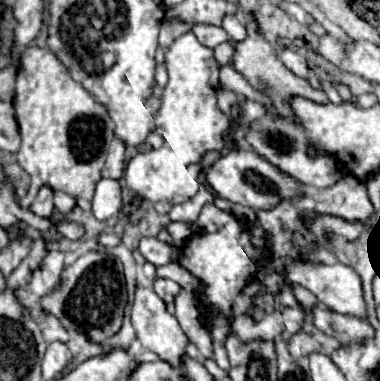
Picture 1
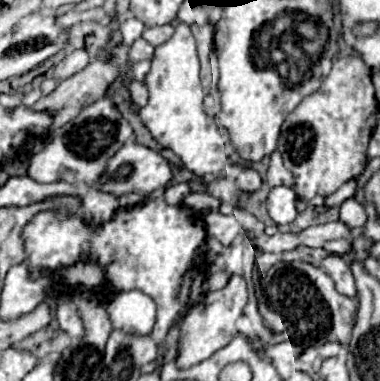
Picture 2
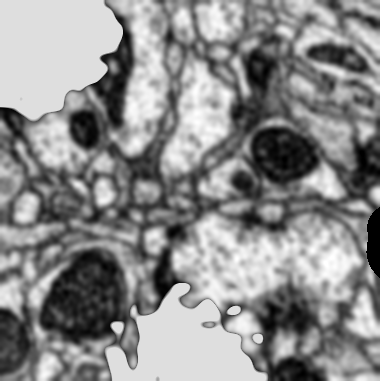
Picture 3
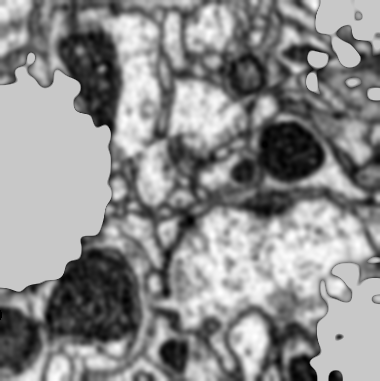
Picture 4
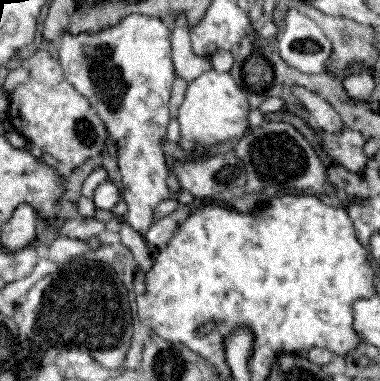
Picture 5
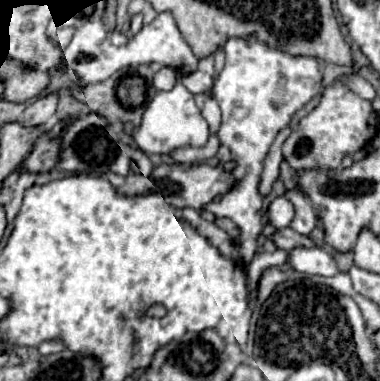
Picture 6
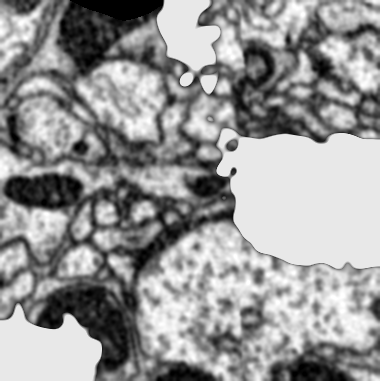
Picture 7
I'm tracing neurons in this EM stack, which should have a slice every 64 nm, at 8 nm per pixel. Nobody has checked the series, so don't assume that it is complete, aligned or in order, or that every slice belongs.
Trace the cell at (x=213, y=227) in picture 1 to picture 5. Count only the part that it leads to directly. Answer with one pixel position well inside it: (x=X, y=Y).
(x=164, y=209)

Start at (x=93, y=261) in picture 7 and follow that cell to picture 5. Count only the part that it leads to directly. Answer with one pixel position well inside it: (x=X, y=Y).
(x=65, y=248)

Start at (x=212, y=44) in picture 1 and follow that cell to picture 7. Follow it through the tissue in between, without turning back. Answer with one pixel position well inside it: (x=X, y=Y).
(x=222, y=86)

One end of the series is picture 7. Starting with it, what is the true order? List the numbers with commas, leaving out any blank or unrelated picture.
7, 6, 5, 4, 3, 2, 1

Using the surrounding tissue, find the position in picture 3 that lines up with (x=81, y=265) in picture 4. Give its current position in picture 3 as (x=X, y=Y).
(x=71, y=270)

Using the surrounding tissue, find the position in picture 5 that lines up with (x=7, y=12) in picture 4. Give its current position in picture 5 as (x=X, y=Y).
(x=17, y=7)

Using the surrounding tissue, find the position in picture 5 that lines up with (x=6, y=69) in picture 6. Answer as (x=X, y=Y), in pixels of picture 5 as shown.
(x=365, y=83)

